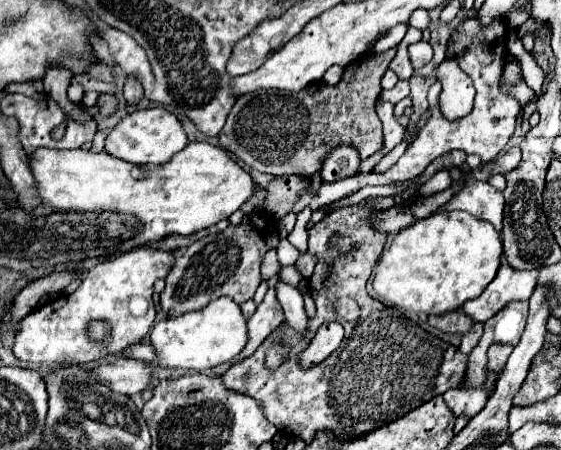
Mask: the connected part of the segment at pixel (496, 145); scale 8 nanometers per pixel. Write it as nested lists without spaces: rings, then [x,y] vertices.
[[[471,17],[471,19],[465,19],[451,35],[449,39],[449,55],[455,55],[455,61],[459,63],[459,67],[473,79],[473,85],[477,89],[477,95],[475,95],[475,105],[471,109],[469,115],[457,120],[448,121],[443,117],[441,109],[439,109],[439,93],[441,93],[441,83],[435,81],[429,89],[429,107],[431,107],[431,117],[427,121],[427,125],[419,131],[417,139],[409,145],[409,149],[405,151],[405,155],[387,171],[387,173],[359,173],[355,177],[349,177],[349,179],[343,179],[343,181],[337,181],[337,183],[323,183],[317,191],[317,195],[311,195],[311,191],[307,189],[299,201],[295,203],[293,211],[299,213],[301,209],[305,207],[311,207],[311,211],[323,207],[323,205],[329,205],[341,197],[347,197],[367,185],[389,185],[393,181],[409,181],[417,175],[421,175],[425,171],[425,167],[437,159],[439,155],[443,153],[449,153],[453,149],[461,149],[465,151],[467,155],[475,153],[479,155],[483,161],[491,161],[499,155],[499,151],[507,145],[509,137],[513,135],[513,129],[515,129],[515,121],[517,121],[517,115],[519,115],[519,109],[521,105],[505,95],[501,89],[499,89],[499,79],[501,79],[501,73],[503,73],[503,57],[507,55],[507,47],[505,47],[505,19],[497,19],[493,25],[489,27],[483,27],[479,25],[477,17]]]

